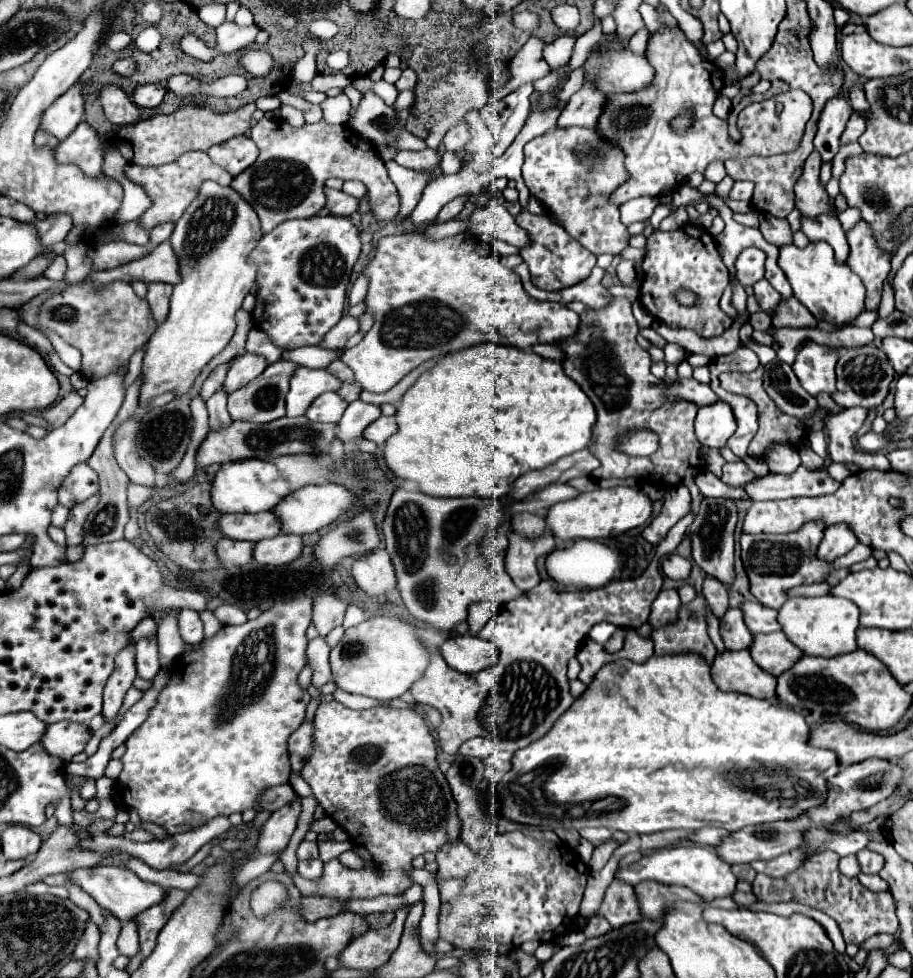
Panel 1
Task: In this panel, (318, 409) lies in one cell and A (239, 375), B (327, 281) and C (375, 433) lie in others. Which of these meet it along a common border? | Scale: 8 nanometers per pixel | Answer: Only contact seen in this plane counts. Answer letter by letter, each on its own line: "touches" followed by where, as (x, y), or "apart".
A: apart
B: apart
C: apart

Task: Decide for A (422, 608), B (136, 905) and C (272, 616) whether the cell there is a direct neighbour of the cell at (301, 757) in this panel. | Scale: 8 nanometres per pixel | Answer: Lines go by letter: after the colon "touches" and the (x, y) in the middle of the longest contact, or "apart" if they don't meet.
A: apart
B: apart
C: touches (287, 747)

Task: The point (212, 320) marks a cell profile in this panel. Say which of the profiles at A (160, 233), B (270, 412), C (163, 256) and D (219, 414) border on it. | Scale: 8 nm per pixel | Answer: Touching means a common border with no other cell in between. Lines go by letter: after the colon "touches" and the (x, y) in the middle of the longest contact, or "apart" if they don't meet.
A: touches (172, 231)
B: apart
C: touches (178, 262)
D: apart

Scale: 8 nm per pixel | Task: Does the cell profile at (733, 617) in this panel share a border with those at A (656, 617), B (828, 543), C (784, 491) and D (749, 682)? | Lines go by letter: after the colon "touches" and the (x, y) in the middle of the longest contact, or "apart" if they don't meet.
A: apart
B: apart
C: apart
D: touches (738, 650)

